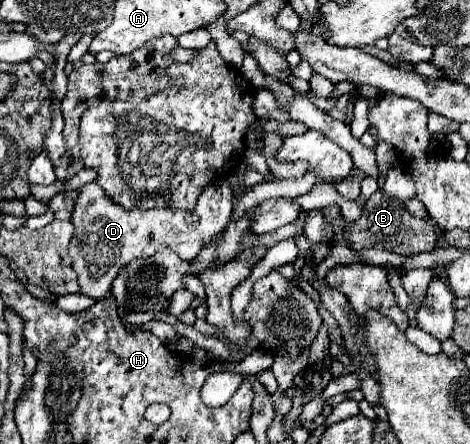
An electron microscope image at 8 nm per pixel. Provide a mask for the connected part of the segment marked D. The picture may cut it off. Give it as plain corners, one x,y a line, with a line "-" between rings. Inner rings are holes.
225,179
211,183
205,187
201,197
193,207
193,215
199,217
197,223
183,223
183,211
169,209
153,209
153,211
125,211
101,191
95,183
87,183
79,189
79,199
71,221
75,225
75,235
69,243
71,265
77,273
79,293
99,301
109,295
111,281
117,277
117,271
135,257
149,257
153,251
169,245
175,253
181,253
185,259
191,259
201,251
201,247
211,241
217,233
225,229
229,221
229,187
225,187

